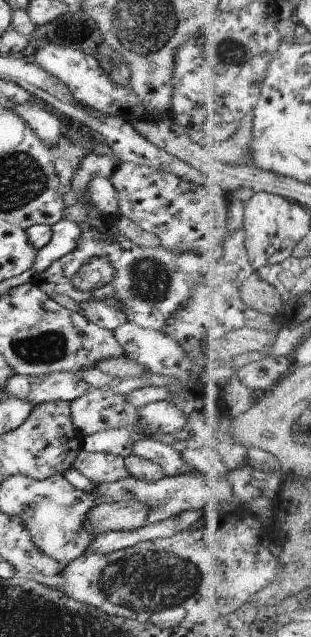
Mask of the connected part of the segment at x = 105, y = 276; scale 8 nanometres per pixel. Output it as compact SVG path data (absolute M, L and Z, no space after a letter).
M94 256L78 268L69 282L81 292L96 290L97 287L110 283L113 273L107 257Z

